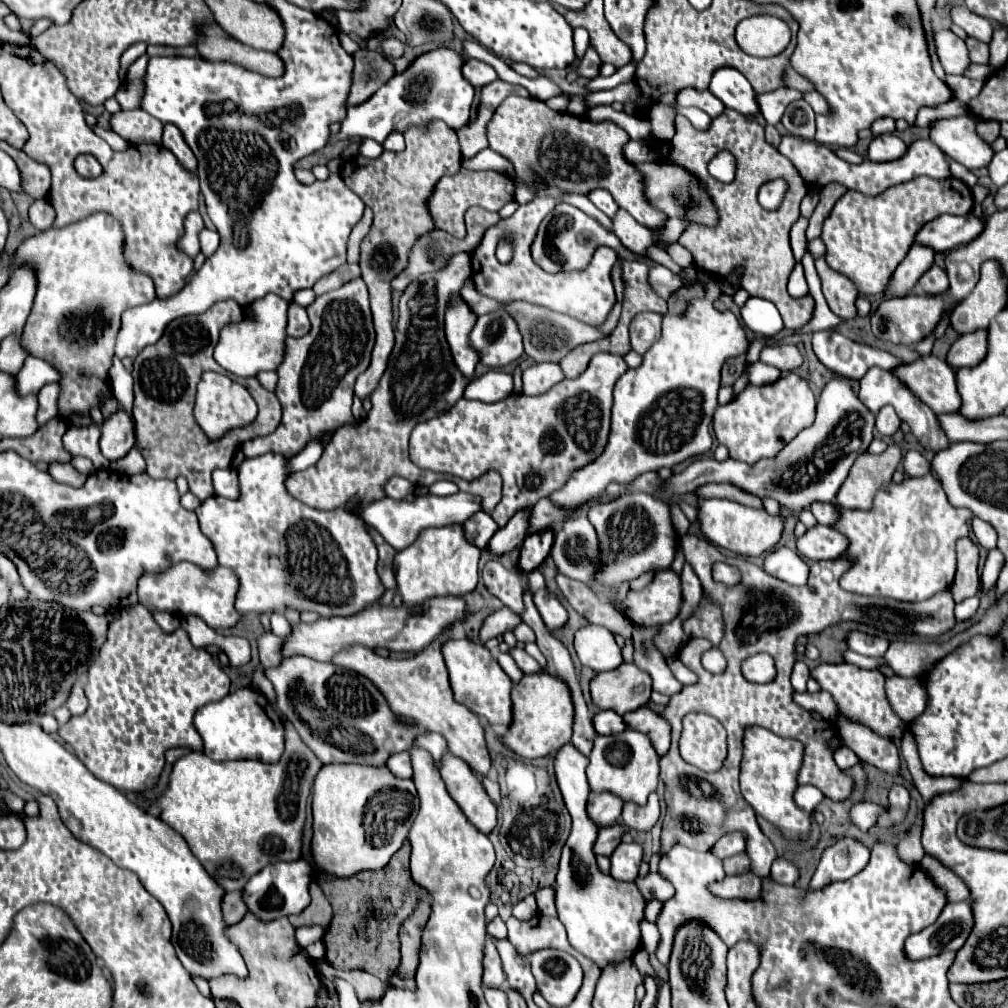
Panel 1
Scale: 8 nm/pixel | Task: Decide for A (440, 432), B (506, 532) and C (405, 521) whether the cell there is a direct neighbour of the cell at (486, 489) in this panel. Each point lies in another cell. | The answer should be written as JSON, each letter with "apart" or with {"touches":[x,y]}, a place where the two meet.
{"A":{"touches":[480,477]},"B":"apart","C":{"touches":[474,496]}}

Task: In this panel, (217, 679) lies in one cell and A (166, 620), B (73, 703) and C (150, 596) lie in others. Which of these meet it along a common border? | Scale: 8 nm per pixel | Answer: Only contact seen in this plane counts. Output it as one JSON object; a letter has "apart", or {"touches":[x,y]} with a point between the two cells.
{"A":{"touches":[162,628]},"B":{"touches":[79,714]},"C":{"touches":[145,607]}}

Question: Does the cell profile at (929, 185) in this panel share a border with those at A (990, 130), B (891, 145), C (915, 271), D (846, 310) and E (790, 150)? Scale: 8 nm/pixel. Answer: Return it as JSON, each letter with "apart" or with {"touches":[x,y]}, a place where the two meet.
{"A":"apart","B":"apart","C":{"touches":[897,266]},"D":{"touches":[842,274]},"E":{"touches":[897,184]}}

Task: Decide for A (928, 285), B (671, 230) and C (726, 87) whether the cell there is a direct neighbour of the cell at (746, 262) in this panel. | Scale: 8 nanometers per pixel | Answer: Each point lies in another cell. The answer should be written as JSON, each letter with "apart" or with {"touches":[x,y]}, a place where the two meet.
{"A":"apart","B":{"touches":[682,229]},"C":{"touches":[739,112]}}

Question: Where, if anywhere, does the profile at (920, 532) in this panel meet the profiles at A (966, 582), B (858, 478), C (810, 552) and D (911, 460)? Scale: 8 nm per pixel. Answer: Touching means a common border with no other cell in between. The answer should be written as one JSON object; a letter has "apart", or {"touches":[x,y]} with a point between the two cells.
{"A":{"touches":[955,559]},"B":{"touches":[873,501]},"C":{"touches":[844,536]},"D":{"touches":[919,476]}}

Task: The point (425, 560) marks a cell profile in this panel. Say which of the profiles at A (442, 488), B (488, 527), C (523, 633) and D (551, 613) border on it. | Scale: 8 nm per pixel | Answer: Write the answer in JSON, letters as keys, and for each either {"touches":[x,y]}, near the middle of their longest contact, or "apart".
{"A":"apart","B":{"touches":[467,540]},"C":"apart","D":"apart"}

